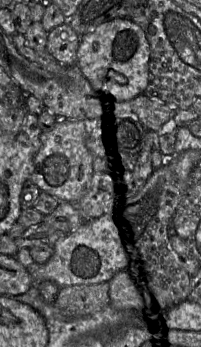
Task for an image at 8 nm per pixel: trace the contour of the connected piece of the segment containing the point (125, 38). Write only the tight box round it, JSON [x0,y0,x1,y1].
[76,18,150,99]

